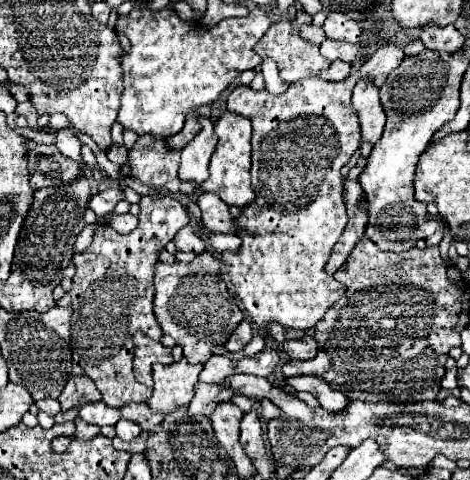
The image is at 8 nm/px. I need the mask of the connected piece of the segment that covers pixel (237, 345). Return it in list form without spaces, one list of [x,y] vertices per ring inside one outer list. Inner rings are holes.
[[[241,321],[239,327],[231,333],[229,341],[225,343],[225,349],[229,353],[235,353],[235,351],[241,351],[253,337],[253,331],[251,331],[251,323],[249,321]]]

